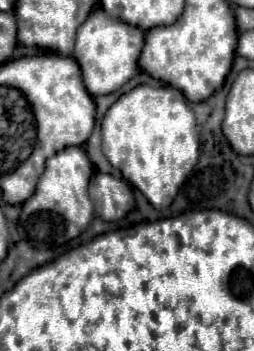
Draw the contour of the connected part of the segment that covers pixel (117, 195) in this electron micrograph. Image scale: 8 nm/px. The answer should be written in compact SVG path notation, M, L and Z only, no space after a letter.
M96 174L90 180L90 198L96 214L108 222L122 220L136 206L132 186L112 174Z

